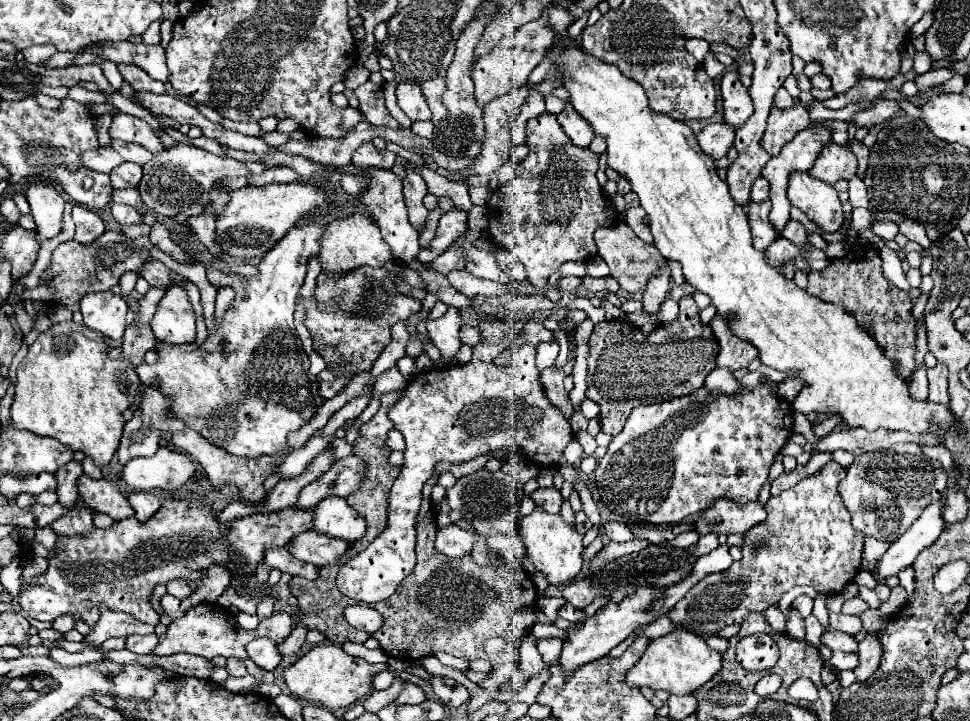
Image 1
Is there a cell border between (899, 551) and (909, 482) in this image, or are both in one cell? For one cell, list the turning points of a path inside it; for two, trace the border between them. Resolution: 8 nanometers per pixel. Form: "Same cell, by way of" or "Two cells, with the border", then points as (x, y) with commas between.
Two cells, with the border (889, 543), (898, 540), (922, 515), (922, 512), (927, 507), (942, 499)

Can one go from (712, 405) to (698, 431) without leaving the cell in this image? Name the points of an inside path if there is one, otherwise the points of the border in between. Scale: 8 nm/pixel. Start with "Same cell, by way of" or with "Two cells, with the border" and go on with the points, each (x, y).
Same cell, by way of (712, 419)

